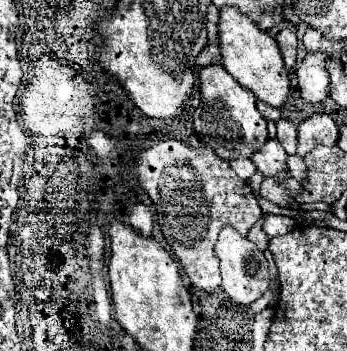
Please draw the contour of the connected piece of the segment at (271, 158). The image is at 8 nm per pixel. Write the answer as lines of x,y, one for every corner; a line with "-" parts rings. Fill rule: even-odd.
270,140
268,144
264,144
264,148
260,148
254,156
252,162
256,164
258,172
262,172
264,176
276,176
276,182
280,186
286,184
286,174
290,172
286,166
286,150
282,148
282,144
278,140

